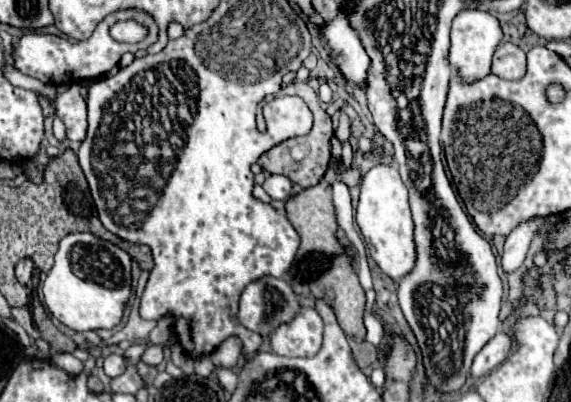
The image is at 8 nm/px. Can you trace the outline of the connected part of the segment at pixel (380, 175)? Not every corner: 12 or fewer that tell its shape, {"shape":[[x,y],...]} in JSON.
{"shape":[[394,165],[360,183],[356,223],[392,279],[416,261],[408,189]]}

